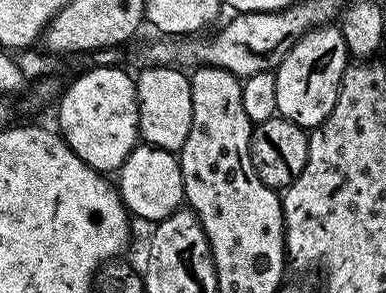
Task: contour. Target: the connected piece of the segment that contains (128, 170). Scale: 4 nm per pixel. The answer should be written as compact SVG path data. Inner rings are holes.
M138 145L127 157L127 161L123 161L115 186L120 191L121 200L130 216L137 218L138 215L139 218L146 219L149 225L159 224L165 218L171 217L185 203L183 173L178 156L158 147Z

